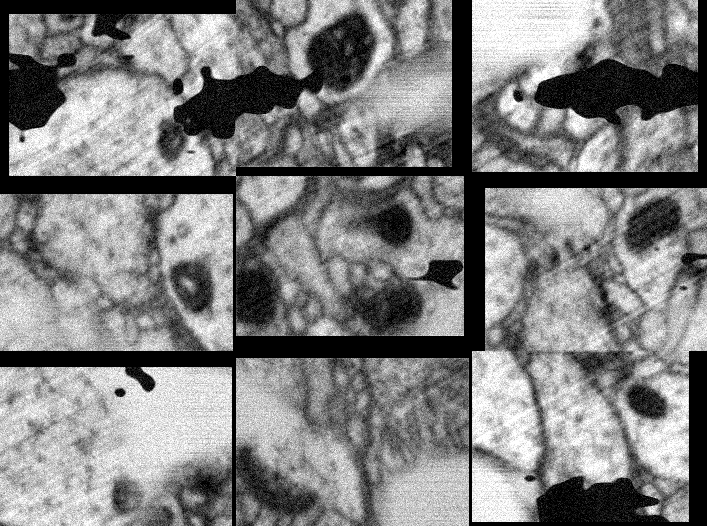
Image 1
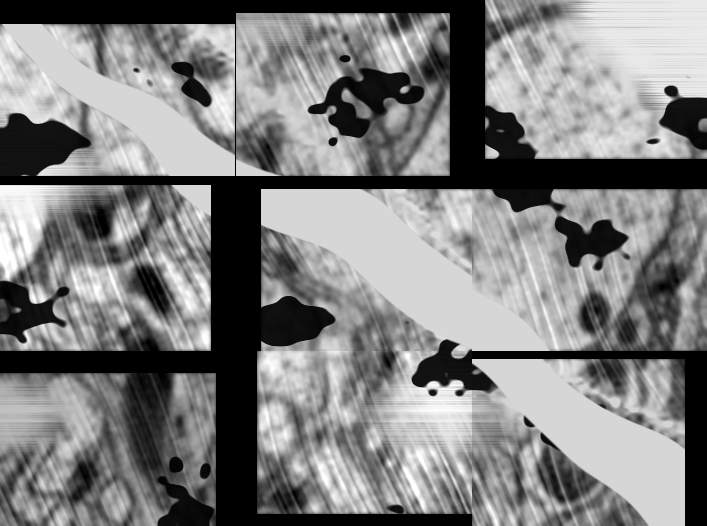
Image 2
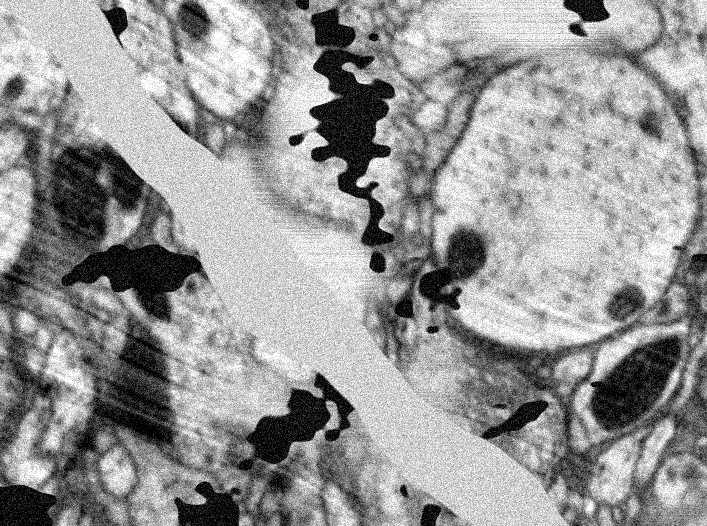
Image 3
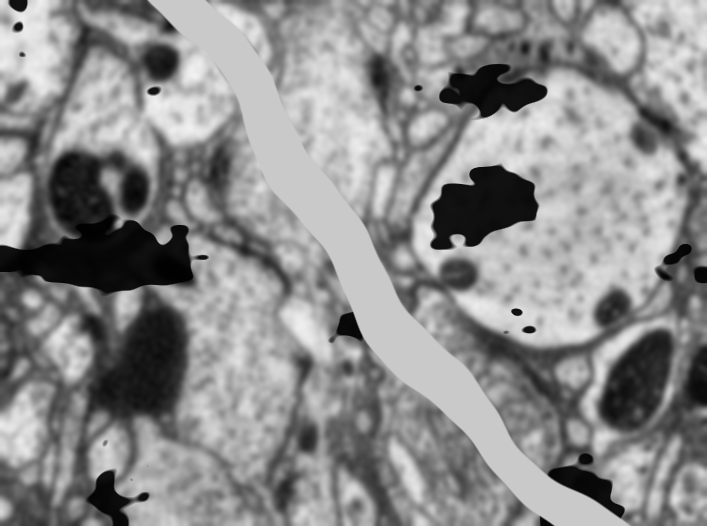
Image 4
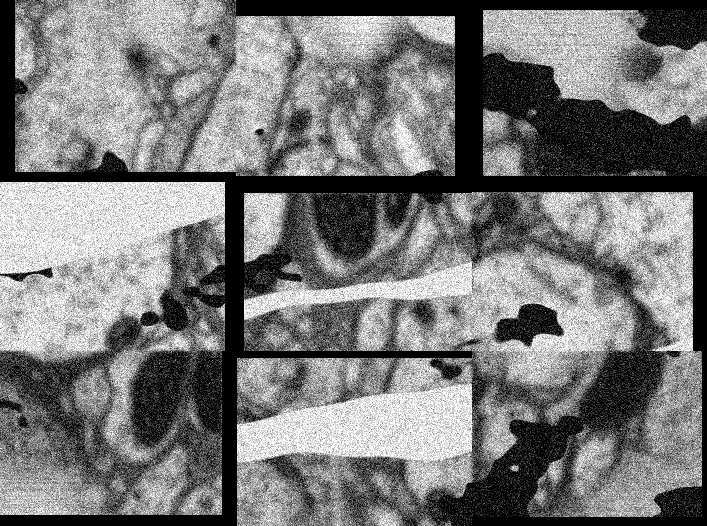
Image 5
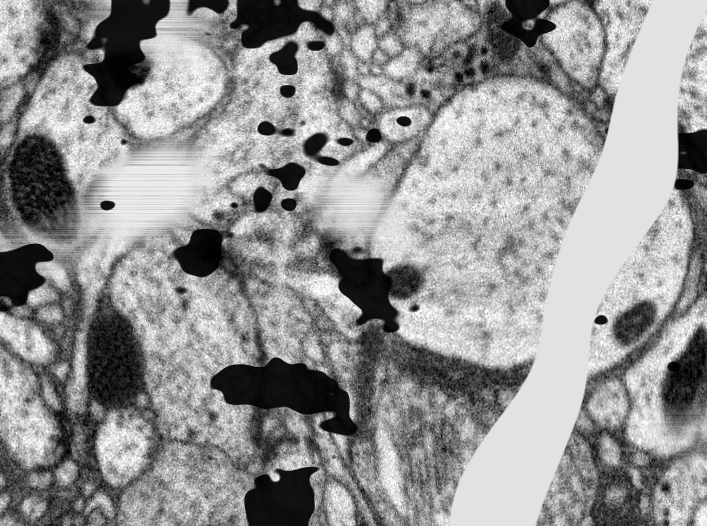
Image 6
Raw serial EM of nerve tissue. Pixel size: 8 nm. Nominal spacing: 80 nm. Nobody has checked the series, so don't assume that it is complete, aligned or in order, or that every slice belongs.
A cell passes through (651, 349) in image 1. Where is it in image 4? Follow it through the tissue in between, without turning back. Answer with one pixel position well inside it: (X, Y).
(423, 131)

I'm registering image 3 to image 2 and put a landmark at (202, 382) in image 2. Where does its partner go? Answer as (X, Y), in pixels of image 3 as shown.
(197, 363)

